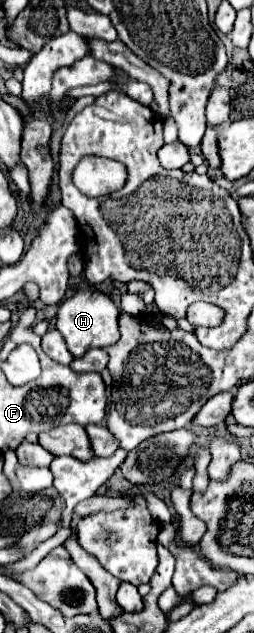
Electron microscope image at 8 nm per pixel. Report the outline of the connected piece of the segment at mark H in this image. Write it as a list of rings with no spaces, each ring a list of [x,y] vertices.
[[[77,289],[61,303],[57,311],[57,331],[65,337],[71,355],[81,357],[85,351],[93,347],[107,347],[117,341],[119,337],[117,319],[119,319],[119,309],[107,295],[89,289]]]

